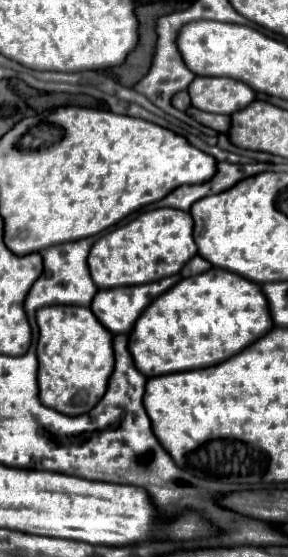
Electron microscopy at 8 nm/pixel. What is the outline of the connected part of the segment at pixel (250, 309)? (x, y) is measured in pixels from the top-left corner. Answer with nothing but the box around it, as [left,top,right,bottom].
[128,266,272,378]

